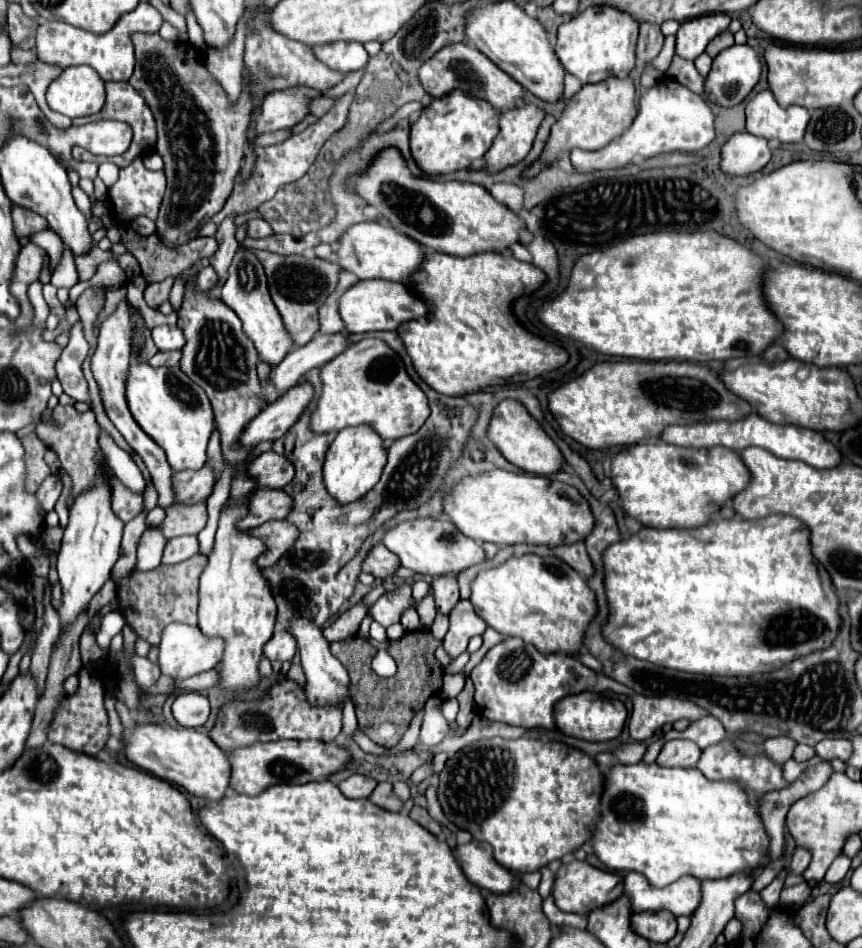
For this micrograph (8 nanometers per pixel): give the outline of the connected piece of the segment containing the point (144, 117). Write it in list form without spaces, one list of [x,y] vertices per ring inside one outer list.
[[[106,82],[106,104],[98,114],[92,116],[92,120],[120,120],[120,122],[126,122],[132,128],[134,138],[132,138],[130,148],[122,156],[110,158],[110,162],[114,162],[120,168],[128,166],[136,156],[146,156],[146,154],[154,152],[154,148],[156,148],[156,122],[154,122],[154,116],[150,112],[148,104],[144,102],[144,98],[128,82]]]

